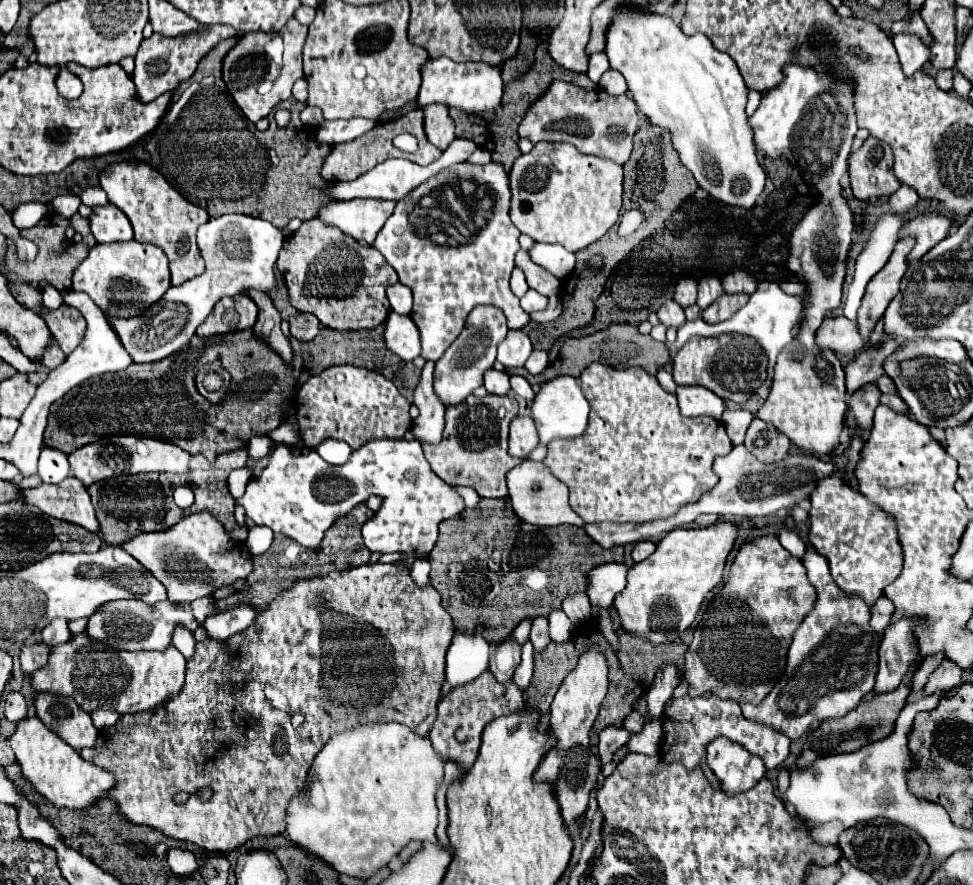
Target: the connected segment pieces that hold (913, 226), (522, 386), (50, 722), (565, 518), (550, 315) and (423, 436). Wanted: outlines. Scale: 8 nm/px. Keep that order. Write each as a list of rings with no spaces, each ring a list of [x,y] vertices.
[[[926,213],[908,221],[900,237],[906,237],[906,235],[916,237],[916,245],[910,253],[910,261],[922,259],[934,245],[938,245],[948,235],[950,227],[952,227],[952,221],[940,213]]]
[[[512,375],[512,377],[510,377],[510,383],[512,383],[512,391],[514,391],[516,395],[520,395],[520,397],[526,399],[526,401],[532,401],[532,399],[534,399],[534,391],[532,391],[530,383],[528,383],[524,377]]]
[[[38,693],[34,699],[38,719],[56,735],[60,735],[76,751],[84,747],[94,747],[98,739],[98,729],[94,727],[90,715],[82,711],[72,697]]]
[[[526,459],[518,467],[508,473],[508,491],[512,495],[512,509],[522,523],[540,525],[540,527],[554,527],[562,523],[570,523],[576,527],[586,525],[568,505],[568,487],[556,479],[544,463],[536,463]]]
[[[552,295],[552,297],[548,297],[548,301],[550,301],[550,303],[548,303],[548,307],[546,307],[544,311],[534,312],[530,315],[534,321],[546,323],[546,321],[554,321],[554,319],[558,319],[558,317],[562,315],[560,297],[558,297],[558,295]]]
[[[428,361],[422,369],[420,385],[414,389],[414,405],[420,409],[420,415],[412,423],[412,433],[418,441],[436,445],[442,439],[446,407],[442,405],[442,401],[438,401],[438,395],[434,393],[432,371],[434,371],[434,361]]]

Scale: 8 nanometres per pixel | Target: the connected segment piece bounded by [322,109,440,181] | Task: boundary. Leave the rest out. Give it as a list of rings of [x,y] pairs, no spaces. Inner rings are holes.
[[[416,109],[416,111],[410,111],[406,117],[402,119],[396,119],[396,121],[388,121],[388,123],[380,123],[376,125],[374,129],[370,129],[368,133],[364,133],[362,137],[358,139],[352,139],[352,141],[346,141],[346,143],[338,143],[332,147],[332,153],[328,155],[324,167],[322,167],[322,177],[326,181],[354,181],[358,179],[360,175],[364,175],[366,171],[370,171],[372,167],[376,167],[378,163],[382,163],[384,159],[390,159],[390,157],[408,157],[408,161],[414,161],[418,165],[430,165],[432,161],[436,161],[440,157],[440,151],[430,145],[430,141],[426,139],[426,133],[424,133],[424,119],[422,119],[422,111]],[[400,133],[412,133],[416,139],[418,139],[418,151],[416,153],[404,153],[404,151],[398,151],[394,145],[392,145],[392,139]]]

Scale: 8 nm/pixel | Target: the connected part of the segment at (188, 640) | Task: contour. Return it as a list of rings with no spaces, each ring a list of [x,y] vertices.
[[[178,627],[174,631],[174,639],[172,639],[172,645],[184,655],[184,659],[190,659],[192,653],[194,653],[194,647],[196,647],[196,641],[194,641],[194,635],[184,629],[184,627]]]

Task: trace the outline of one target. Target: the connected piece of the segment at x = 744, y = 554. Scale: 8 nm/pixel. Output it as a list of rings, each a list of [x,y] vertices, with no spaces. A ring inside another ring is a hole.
[[[762,535],[750,543],[744,543],[736,553],[726,585],[712,599],[712,605],[706,607],[700,627],[696,627],[694,639],[686,651],[684,679],[692,683],[690,685],[692,697],[698,697],[708,691],[716,693],[722,699],[734,699],[738,703],[758,705],[784,673],[786,653],[792,641],[792,633],[804,621],[808,611],[814,607],[814,601],[816,601],[816,591],[808,581],[806,567],[802,565],[800,559],[790,555],[780,545],[776,535]],[[722,613],[732,613],[732,620],[722,620]]]

